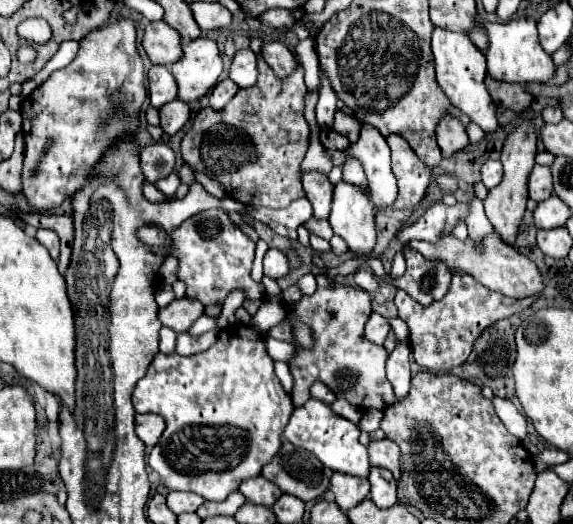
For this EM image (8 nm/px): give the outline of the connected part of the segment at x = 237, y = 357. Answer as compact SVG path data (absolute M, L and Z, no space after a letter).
M240 323L222 329L218 333L218 341L210 349L206 349L204 353L196 353L196 355L190 355L190 357L182 357L178 353L172 353L172 355L156 353L156 357L152 359L152 365L148 367L146 377L142 377L138 381L138 385L136 385L136 389L134 389L132 403L134 403L134 407L136 407L138 413L156 413L166 423L166 429L164 429L160 441L156 443L156 447L148 455L148 465L160 475L162 485L168 491L192 491L192 493L198 493L206 501L224 501L232 491L238 489L238 485L244 479L250 479L250 477L258 477L260 475L260 471L268 463L268 459L272 459L280 451L280 445L282 445L280 437L282 437L282 431L284 431L284 427L286 427L286 423L288 423L288 419L292 415L292 409L294 409L290 395L284 391L284 387L280 387L280 383L278 383L278 379L274 375L274 361L266 353L262 335L258 335L250 325L240 325Z

